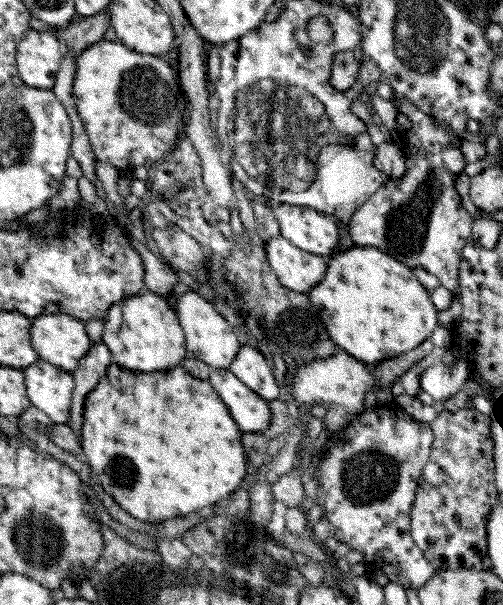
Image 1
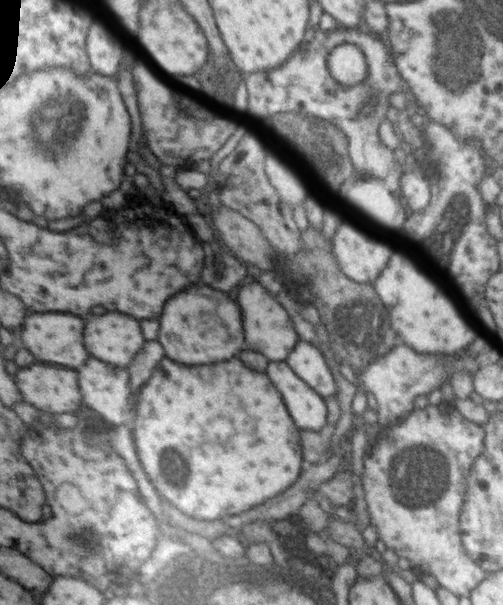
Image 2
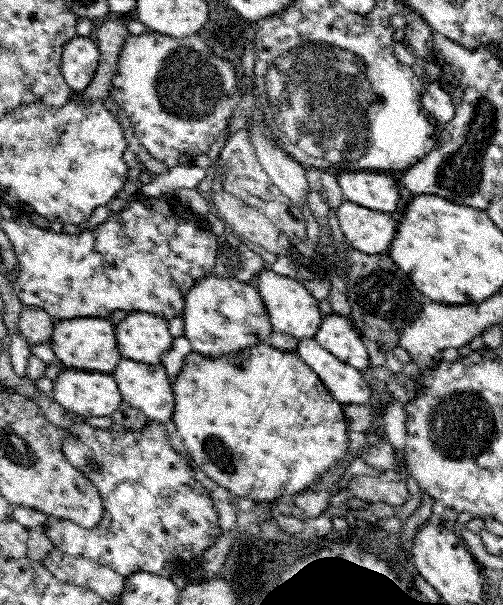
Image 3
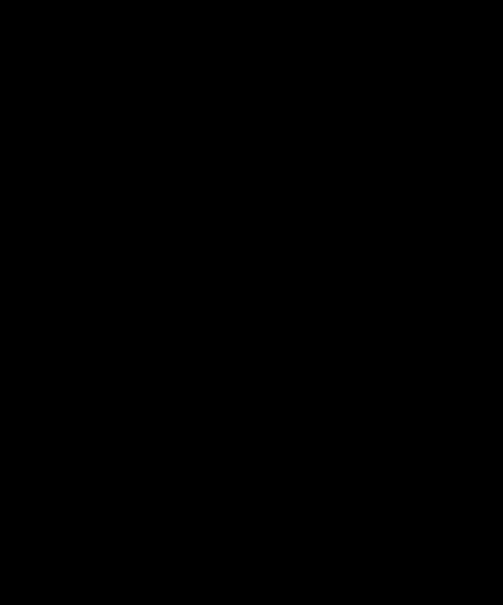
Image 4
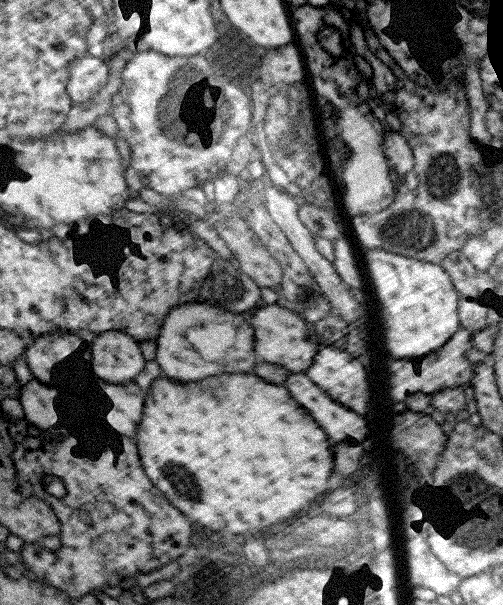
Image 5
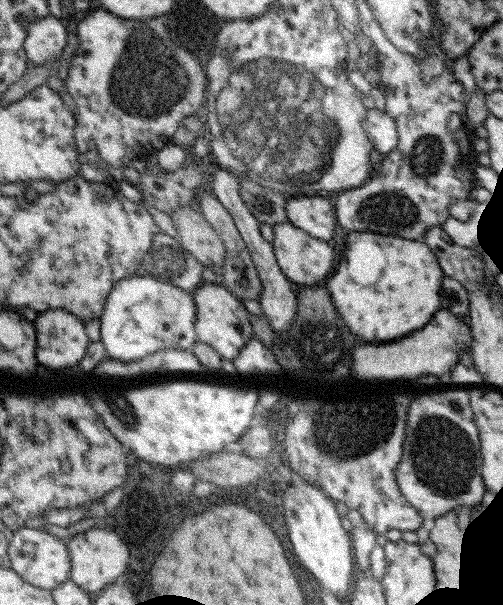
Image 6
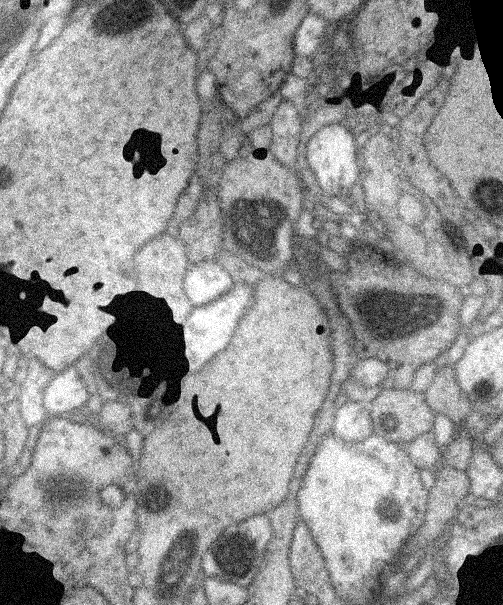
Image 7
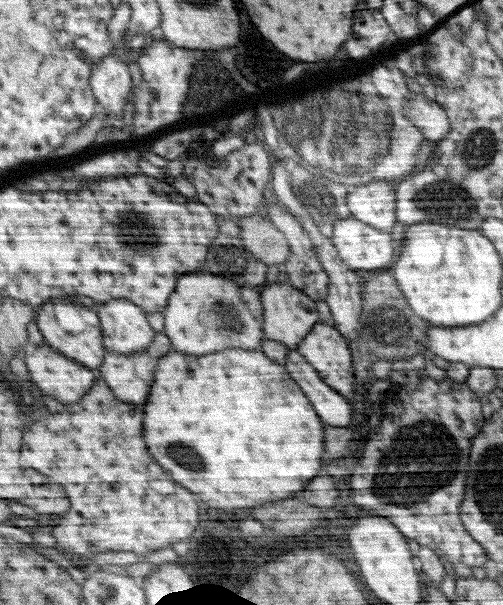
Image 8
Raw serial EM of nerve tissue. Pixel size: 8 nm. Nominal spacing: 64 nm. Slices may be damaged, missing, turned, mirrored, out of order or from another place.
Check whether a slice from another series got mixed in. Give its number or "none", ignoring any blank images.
7

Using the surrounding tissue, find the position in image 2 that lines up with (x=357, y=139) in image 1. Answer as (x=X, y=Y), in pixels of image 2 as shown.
(x=381, y=172)

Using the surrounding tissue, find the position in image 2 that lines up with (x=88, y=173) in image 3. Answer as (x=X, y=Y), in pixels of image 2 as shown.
(x=88, y=165)

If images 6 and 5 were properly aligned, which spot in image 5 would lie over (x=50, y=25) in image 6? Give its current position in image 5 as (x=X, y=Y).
(x=94, y=67)

